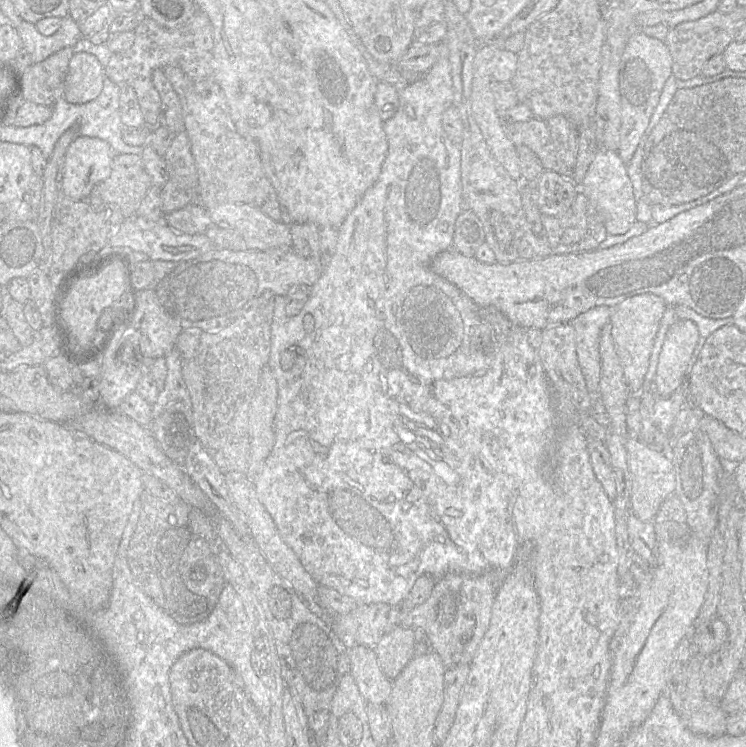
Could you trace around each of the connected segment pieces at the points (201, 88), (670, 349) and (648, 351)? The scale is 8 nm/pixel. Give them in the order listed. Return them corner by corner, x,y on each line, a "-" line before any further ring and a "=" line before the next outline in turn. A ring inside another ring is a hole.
198,9
196,15
180,28
167,29
151,18
142,18
134,32
136,40
133,46
126,51
114,53
106,67
106,73
118,86
131,86
134,89
146,125
156,127
160,122
161,99
152,82
153,71
176,65
193,81
199,94
207,95
216,82
213,68
213,26
207,14
=
679,319
670,327
660,355
655,380
651,384
658,397
669,396
685,379
688,379
688,371
695,363
692,363
692,356
698,341
699,330
693,321
=
652,293
627,298
613,308
611,315
612,337
625,379
633,393
639,393
642,390
660,321
667,308
665,301

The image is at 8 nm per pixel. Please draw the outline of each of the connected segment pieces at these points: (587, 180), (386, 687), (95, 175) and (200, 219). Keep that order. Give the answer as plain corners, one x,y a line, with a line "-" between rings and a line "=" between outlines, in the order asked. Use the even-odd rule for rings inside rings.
599,149
580,185
580,191
589,198
603,218
608,234
624,234
636,222
637,200
626,164
621,160
617,151
=
357,644
348,648
348,658
350,672
364,700
386,705
393,681
380,669
375,649
=
78,136
65,155
66,194
74,200
87,200
92,189
110,176
115,155
105,140
=
195,203
166,214
164,222
174,230
186,234
205,233
215,225
209,216
208,209

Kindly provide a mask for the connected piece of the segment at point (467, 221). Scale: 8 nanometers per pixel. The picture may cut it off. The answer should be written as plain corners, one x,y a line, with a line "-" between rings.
471,210
461,212
456,219
452,248
465,257
474,257
477,249
485,243
485,231
478,216

